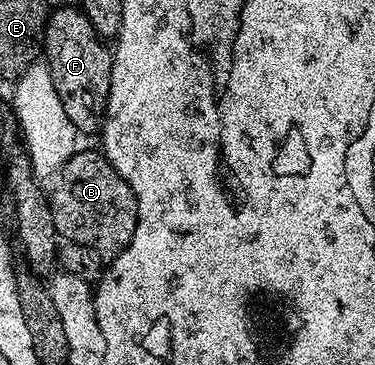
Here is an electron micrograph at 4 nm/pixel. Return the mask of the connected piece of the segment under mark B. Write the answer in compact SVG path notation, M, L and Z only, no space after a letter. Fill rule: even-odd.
M77 150L61 166L59 175L54 177L52 188L49 188L49 199L53 210L53 226L57 226L64 241L92 248L98 256L114 258L129 246L133 230L137 226L137 198L113 170L102 151L83 152Z

